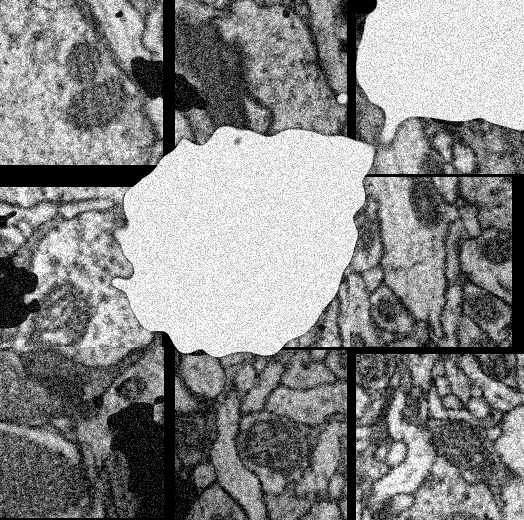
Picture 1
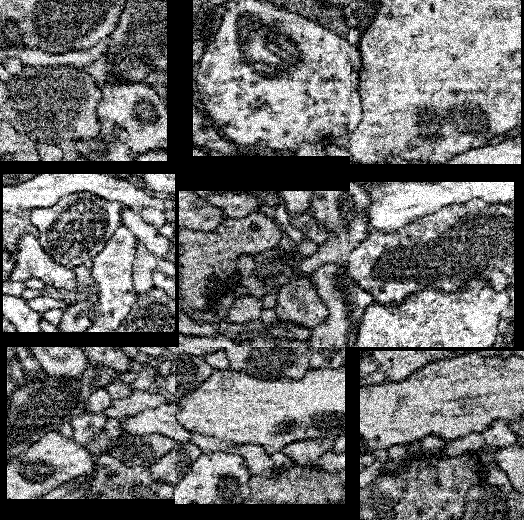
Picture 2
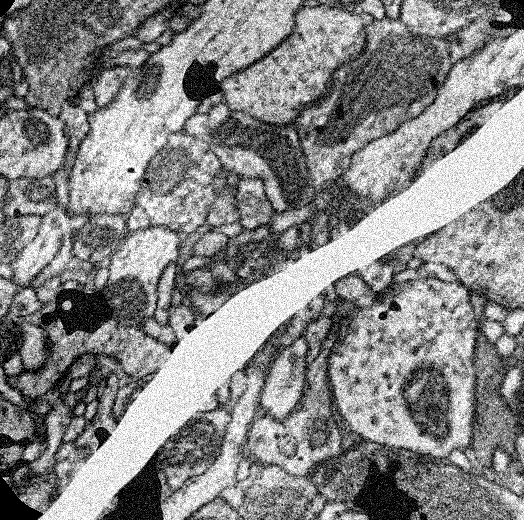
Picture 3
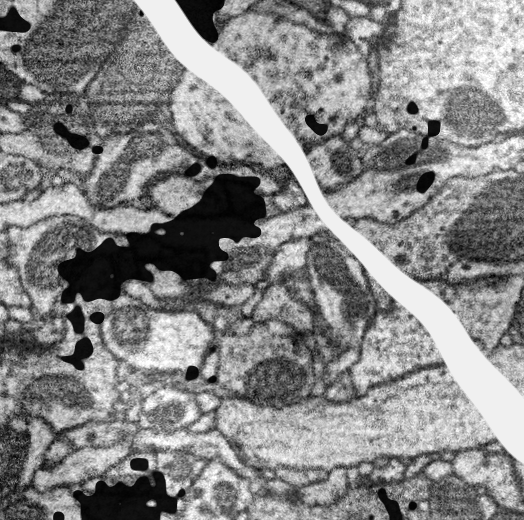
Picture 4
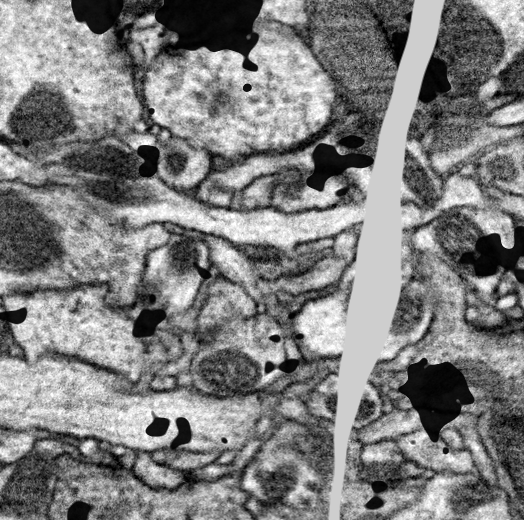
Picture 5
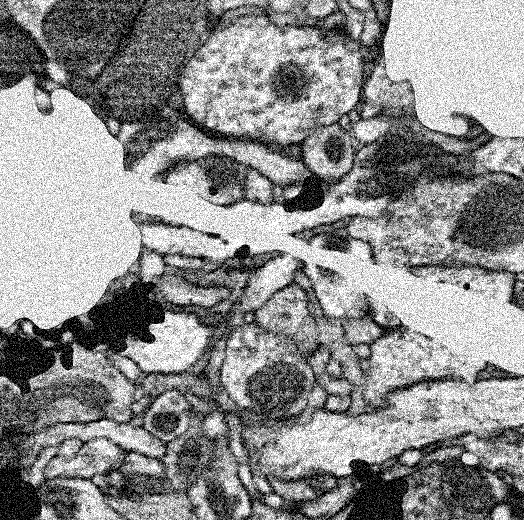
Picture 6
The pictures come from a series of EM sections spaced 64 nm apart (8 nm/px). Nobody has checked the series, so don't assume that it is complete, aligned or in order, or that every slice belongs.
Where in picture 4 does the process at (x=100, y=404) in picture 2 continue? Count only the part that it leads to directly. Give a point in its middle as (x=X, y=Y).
(x=61, y=448)

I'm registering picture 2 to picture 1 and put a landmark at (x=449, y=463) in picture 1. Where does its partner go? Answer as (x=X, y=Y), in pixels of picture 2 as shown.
(x=43, y=383)

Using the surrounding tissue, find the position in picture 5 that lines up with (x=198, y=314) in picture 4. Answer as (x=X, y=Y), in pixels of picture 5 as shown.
(x=302, y=305)

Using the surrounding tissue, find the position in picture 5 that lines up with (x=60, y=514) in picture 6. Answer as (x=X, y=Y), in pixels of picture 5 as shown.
(x=465, y=511)

